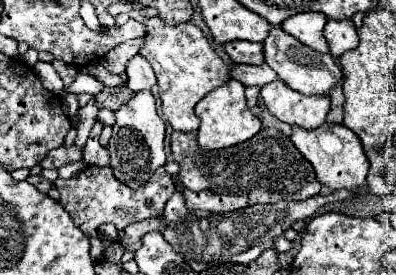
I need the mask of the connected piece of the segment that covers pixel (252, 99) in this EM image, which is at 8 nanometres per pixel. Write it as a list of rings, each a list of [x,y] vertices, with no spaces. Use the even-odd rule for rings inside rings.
[[[247,87],[247,105],[249,105],[249,111],[253,111],[257,117],[261,115],[259,111],[259,87]]]

